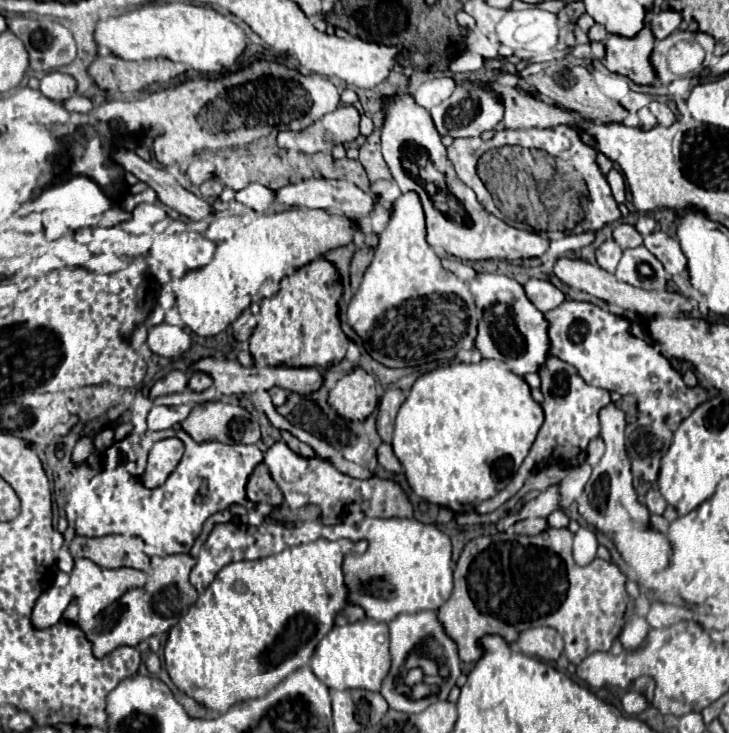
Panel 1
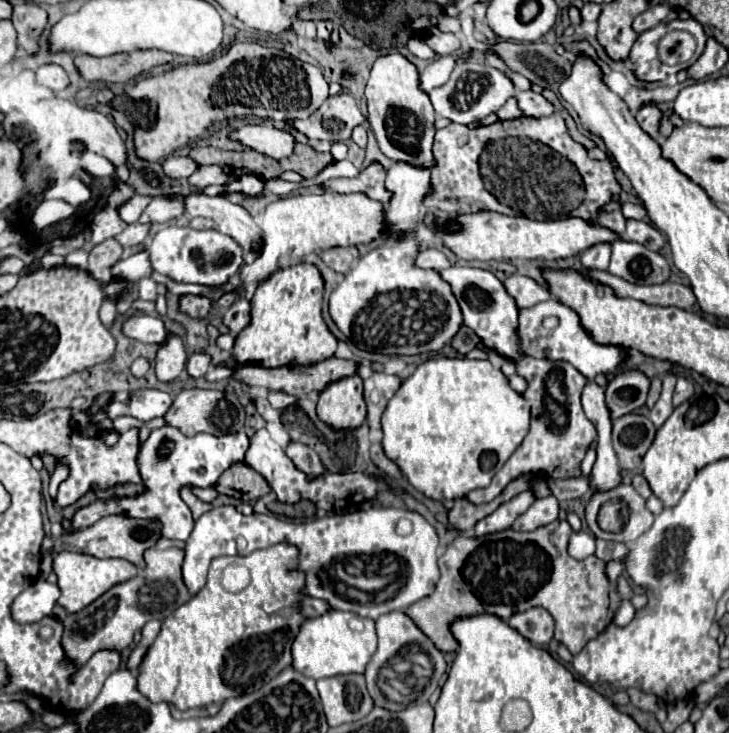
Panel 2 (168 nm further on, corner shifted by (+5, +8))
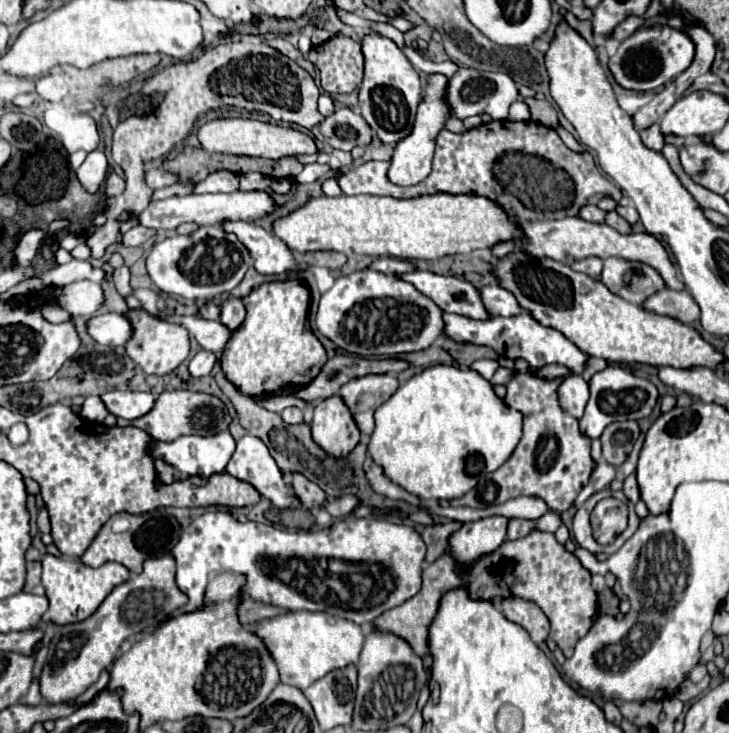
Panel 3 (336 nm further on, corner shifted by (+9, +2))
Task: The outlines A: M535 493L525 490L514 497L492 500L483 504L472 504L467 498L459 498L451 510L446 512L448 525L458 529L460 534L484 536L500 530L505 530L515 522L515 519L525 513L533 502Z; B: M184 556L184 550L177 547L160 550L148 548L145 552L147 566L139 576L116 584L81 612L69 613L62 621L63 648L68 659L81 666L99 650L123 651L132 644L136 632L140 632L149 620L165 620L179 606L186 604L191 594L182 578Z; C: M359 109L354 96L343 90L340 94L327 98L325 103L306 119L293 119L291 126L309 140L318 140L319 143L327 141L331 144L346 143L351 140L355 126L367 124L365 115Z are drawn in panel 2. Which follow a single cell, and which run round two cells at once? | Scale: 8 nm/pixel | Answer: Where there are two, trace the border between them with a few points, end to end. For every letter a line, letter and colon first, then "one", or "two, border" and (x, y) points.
A: two, border (503, 499), (474, 526), (473, 533)
B: one
C: one

